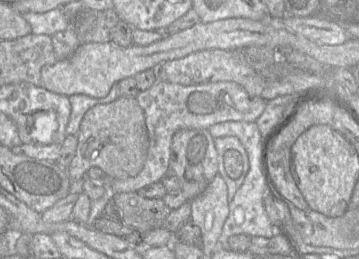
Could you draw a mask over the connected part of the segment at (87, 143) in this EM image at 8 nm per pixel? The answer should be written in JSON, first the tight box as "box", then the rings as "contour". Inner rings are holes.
{"box":[67,97,148,183],"contour":[[[120,97],[108,104],[97,104],[89,109],[80,124],[77,134],[78,144],[76,153],[67,168],[70,183],[76,183],[86,177],[90,168],[98,167],[110,179],[127,179],[137,176],[144,167],[148,150],[148,135],[145,123],[145,114],[136,98]]]}

